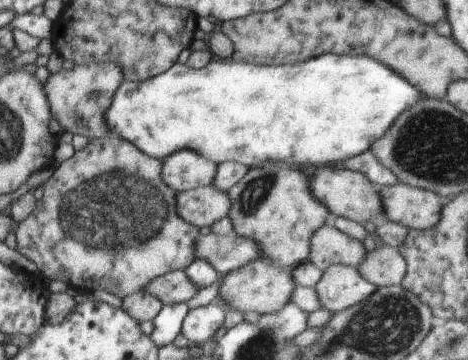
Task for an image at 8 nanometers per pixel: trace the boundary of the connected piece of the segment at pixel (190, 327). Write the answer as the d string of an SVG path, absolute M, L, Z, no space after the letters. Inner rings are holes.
M217 302L189 309L182 322L181 333L189 344L203 344L215 336L225 320L225 310Z

